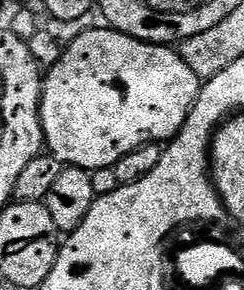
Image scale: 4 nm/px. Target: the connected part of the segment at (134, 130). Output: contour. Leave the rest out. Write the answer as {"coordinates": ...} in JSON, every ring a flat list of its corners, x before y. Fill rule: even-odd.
{"coordinates":[[108,26,100,27,81,32,69,45,66,43,59,62,48,69,43,80,41,125,45,142,48,151,70,168,112,168,131,150,172,140,187,122,203,83,183,62,180,51,164,44,148,44]]}

